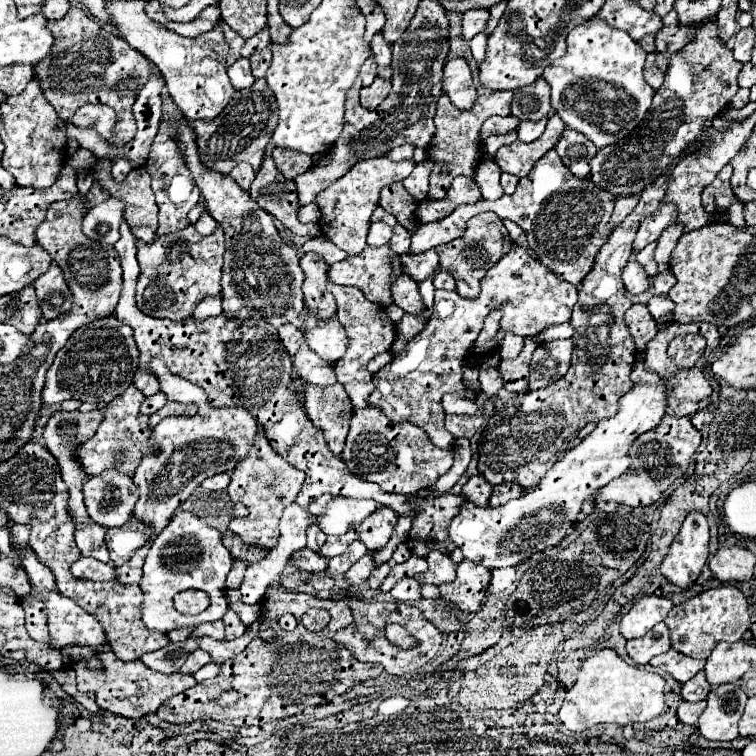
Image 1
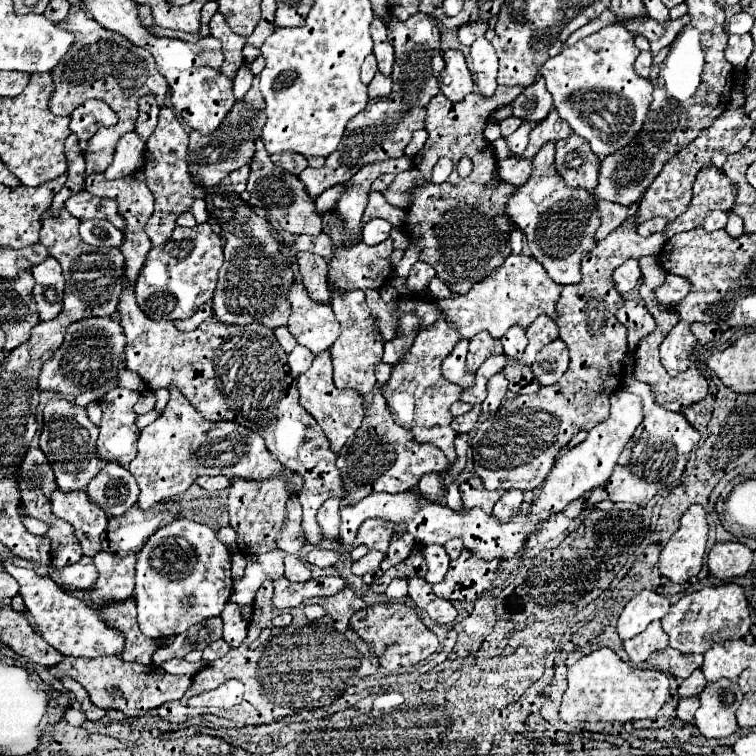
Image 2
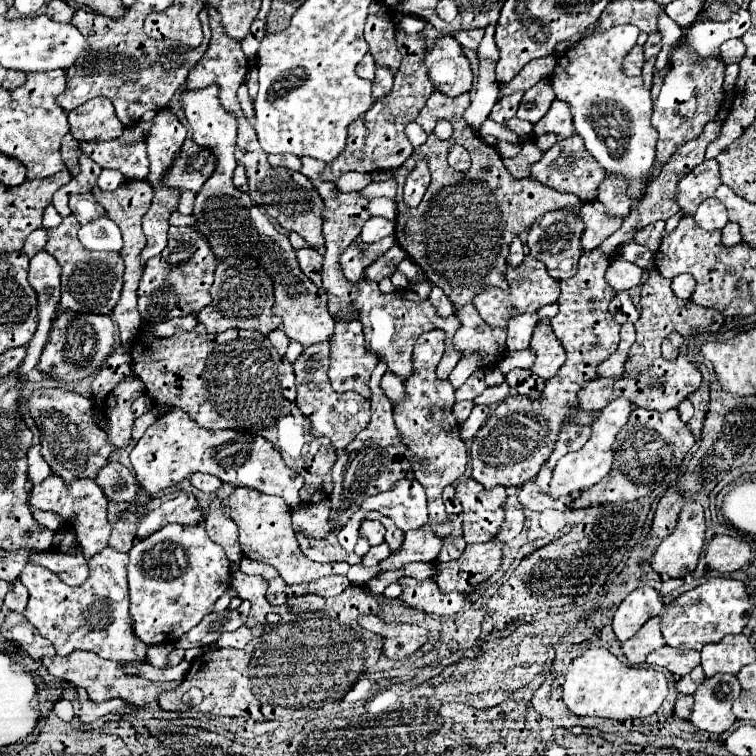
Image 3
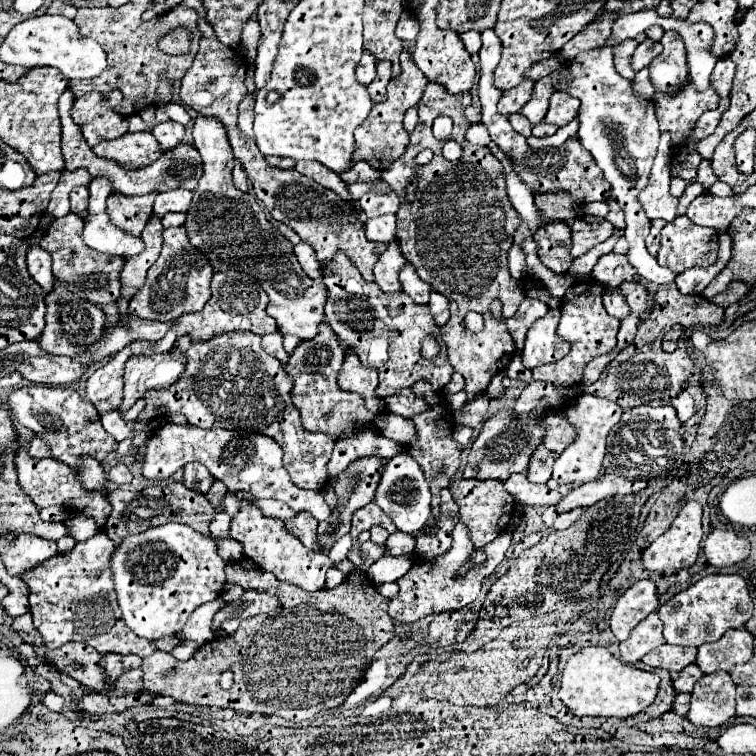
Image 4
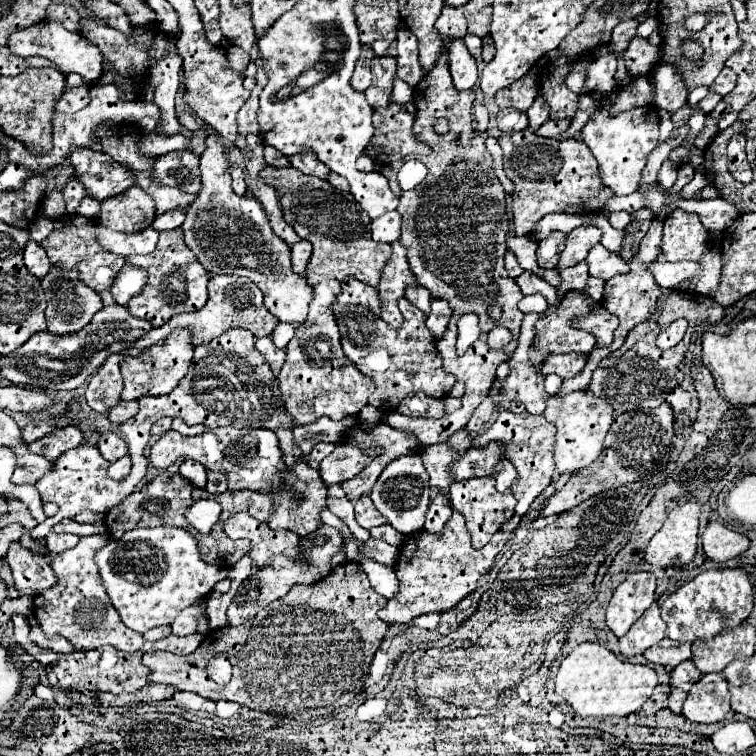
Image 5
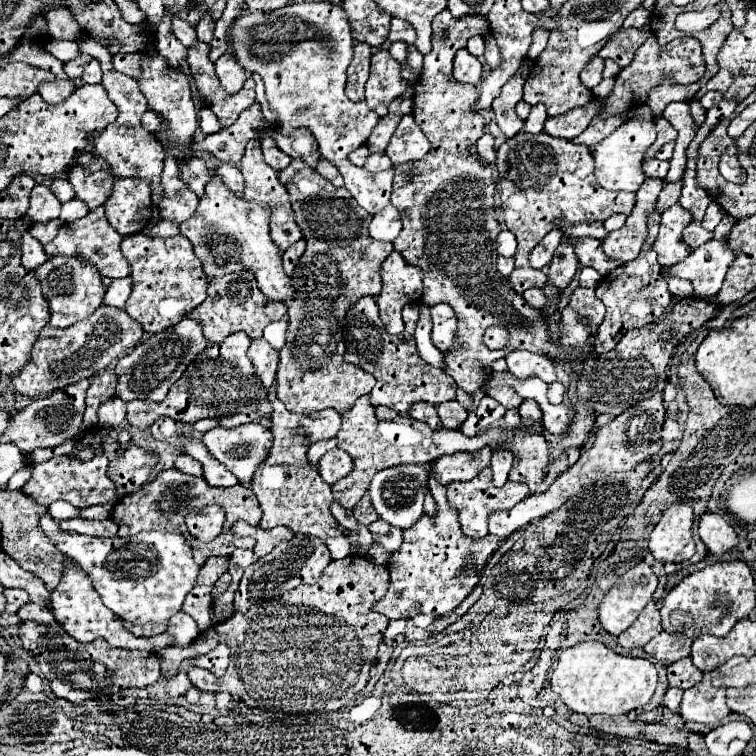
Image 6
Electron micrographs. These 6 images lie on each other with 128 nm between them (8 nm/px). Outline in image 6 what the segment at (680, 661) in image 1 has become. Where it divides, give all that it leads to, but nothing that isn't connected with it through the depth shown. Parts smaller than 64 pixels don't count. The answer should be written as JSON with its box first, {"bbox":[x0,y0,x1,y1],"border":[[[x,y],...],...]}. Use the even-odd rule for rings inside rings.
{"bbox":[644,632,692,666],"border":[[[660,632],[644,646],[644,650],[668,666],[684,656],[690,656],[690,646],[692,646],[692,638],[684,634]]]}

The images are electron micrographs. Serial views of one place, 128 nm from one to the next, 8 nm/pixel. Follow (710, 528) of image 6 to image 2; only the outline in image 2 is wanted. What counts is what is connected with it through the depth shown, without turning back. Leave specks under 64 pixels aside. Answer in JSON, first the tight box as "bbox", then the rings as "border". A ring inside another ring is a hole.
{"bbox":[708,542,752,580],"border":[[[716,542],[708,552],[708,570],[720,580],[744,576],[752,564],[752,550],[740,542]]]}

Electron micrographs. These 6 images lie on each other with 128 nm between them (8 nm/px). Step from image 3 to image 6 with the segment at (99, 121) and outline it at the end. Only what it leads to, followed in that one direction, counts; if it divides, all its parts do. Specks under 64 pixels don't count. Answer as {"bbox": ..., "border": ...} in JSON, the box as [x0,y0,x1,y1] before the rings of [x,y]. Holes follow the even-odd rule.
{"bbox":[38,80,74,104],"border":[[[52,80],[52,82],[42,82],[38,86],[38,94],[50,104],[66,100],[72,92],[74,92],[74,84],[70,80]]]}

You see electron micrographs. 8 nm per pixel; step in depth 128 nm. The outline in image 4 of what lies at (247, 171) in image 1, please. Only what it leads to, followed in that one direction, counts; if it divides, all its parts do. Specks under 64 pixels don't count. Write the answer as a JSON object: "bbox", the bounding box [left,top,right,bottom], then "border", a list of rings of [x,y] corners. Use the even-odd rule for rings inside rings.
{"bbox":[234,162,248,192],"border":[[[236,162],[234,166],[234,186],[240,190],[240,192],[248,192],[248,178],[246,178],[246,172],[244,168]]]}

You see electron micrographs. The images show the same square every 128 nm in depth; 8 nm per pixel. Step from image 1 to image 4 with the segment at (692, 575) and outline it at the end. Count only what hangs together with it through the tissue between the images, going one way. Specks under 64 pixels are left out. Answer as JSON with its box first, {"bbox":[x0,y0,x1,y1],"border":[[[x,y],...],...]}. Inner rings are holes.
{"bbox":[642,502,702,574],"border":[[[688,502],[684,504],[684,508],[678,512],[678,516],[674,518],[672,526],[662,534],[658,536],[646,550],[644,550],[644,556],[642,556],[642,564],[646,570],[654,570],[654,572],[660,572],[660,574],[676,574],[678,570],[682,568],[688,568],[696,562],[698,558],[698,550],[700,550],[700,540],[702,540],[702,524],[700,524],[700,518],[702,518],[702,506],[698,502]]]}

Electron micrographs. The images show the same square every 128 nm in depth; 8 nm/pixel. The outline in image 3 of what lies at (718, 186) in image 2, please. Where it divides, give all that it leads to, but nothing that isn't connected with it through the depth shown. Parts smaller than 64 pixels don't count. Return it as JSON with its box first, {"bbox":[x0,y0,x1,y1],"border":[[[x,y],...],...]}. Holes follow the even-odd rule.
{"bbox":[676,160,720,214],"border":[[[704,160],[700,166],[696,166],[678,182],[676,188],[676,200],[682,214],[696,212],[696,204],[700,204],[700,200],[712,198],[720,184],[716,160]]]}

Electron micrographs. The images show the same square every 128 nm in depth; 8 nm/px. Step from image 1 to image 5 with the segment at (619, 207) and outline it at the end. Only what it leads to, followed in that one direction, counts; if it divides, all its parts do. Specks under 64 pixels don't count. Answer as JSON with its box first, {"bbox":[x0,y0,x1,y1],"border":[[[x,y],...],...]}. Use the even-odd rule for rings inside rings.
{"bbox":[558,226,600,270],"border":[[[580,226],[576,230],[572,230],[568,236],[566,236],[566,244],[564,244],[564,250],[560,254],[560,260],[558,260],[558,270],[564,270],[564,268],[570,268],[578,262],[582,262],[592,244],[598,244],[600,242],[600,230],[598,228],[592,228],[592,226]]]}

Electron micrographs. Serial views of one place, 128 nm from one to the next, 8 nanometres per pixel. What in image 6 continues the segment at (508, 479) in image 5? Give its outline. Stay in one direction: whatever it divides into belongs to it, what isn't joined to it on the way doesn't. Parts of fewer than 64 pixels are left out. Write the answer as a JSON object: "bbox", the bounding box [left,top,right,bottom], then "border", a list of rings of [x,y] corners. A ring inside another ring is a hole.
{"bbox":[490,450,514,486],"border":[[[498,450],[498,452],[494,452],[490,468],[492,468],[492,472],[494,472],[494,484],[496,484],[496,486],[500,486],[500,484],[506,482],[508,472],[512,470],[512,458],[514,458],[514,456],[512,456],[510,450]]]}

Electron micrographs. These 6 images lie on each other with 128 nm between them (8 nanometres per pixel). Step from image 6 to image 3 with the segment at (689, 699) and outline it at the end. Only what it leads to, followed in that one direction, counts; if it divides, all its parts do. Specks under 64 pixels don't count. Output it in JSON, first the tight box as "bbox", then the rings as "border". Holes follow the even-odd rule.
{"bbox":[690,674,740,734],"border":[[[714,674],[706,678],[694,692],[694,708],[690,722],[706,732],[722,734],[734,722],[732,704],[740,694],[740,682],[732,674]]]}

